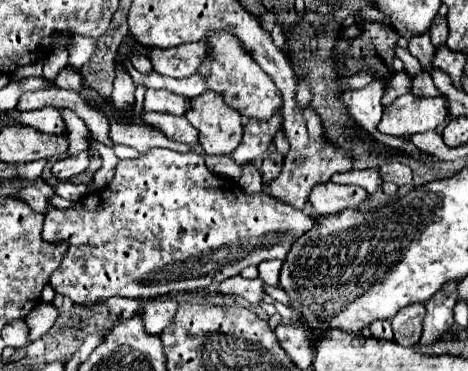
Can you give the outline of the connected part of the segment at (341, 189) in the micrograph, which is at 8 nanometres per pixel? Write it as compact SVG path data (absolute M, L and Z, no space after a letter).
M323 183L311 191L309 199L315 215L335 215L345 209L359 209L359 205L371 197L365 189L355 185Z

